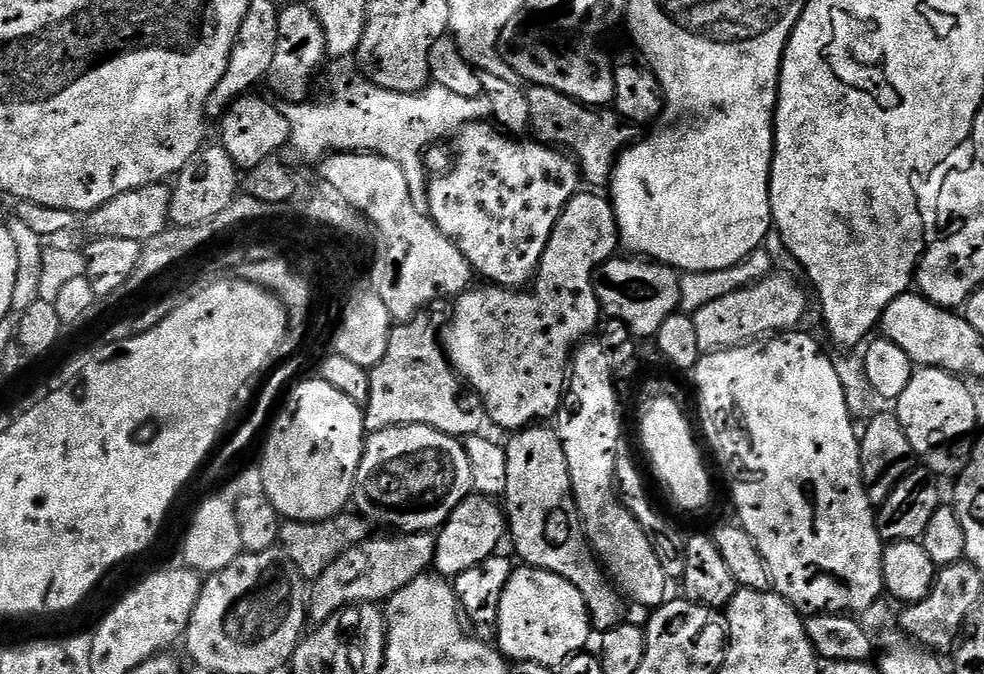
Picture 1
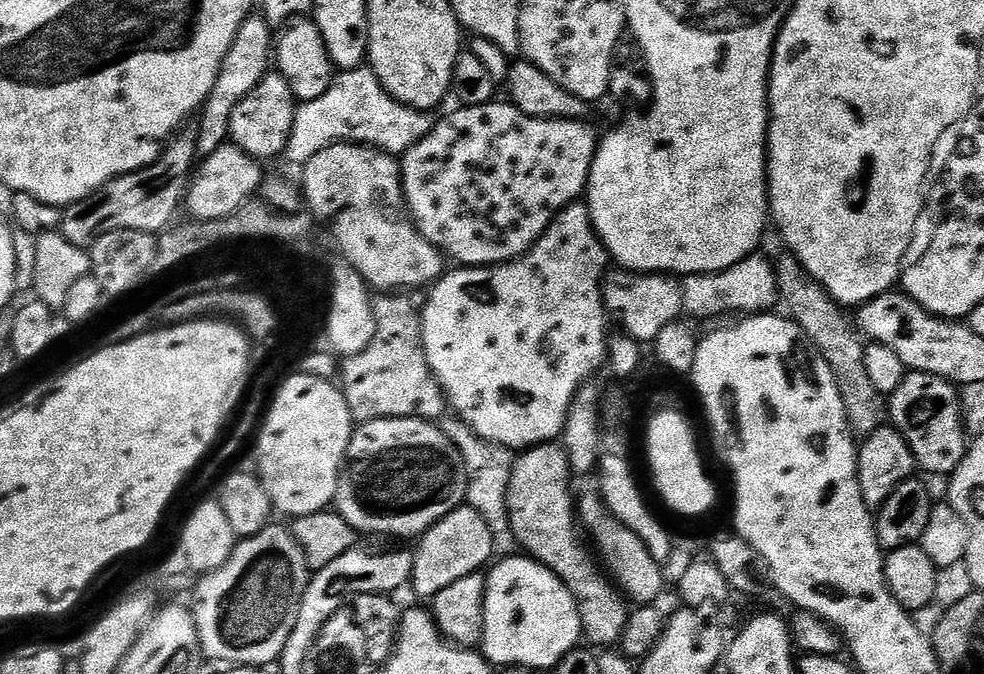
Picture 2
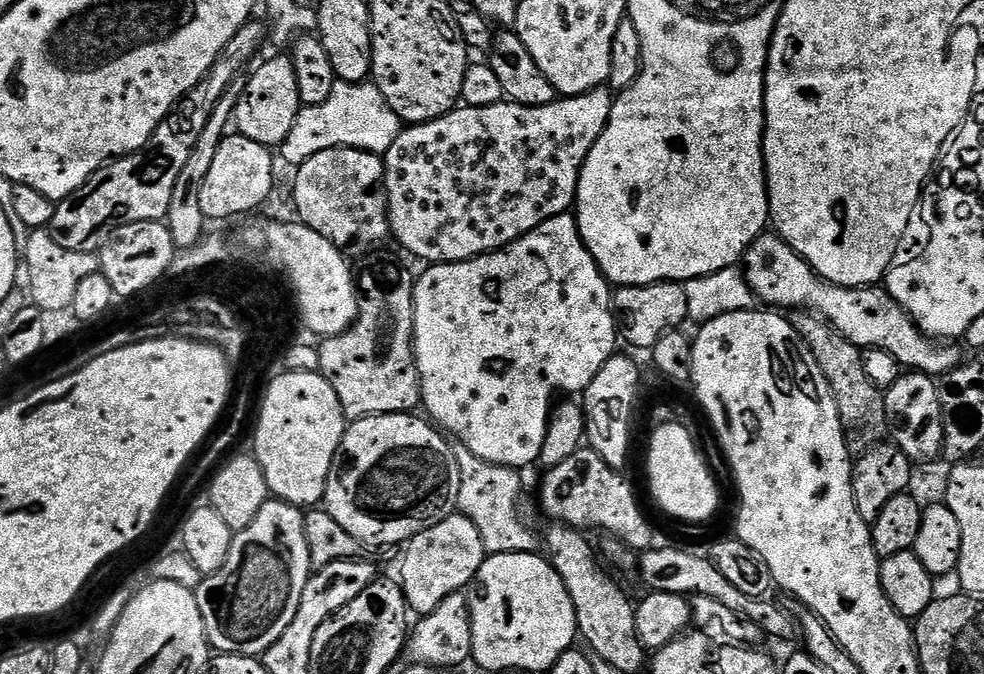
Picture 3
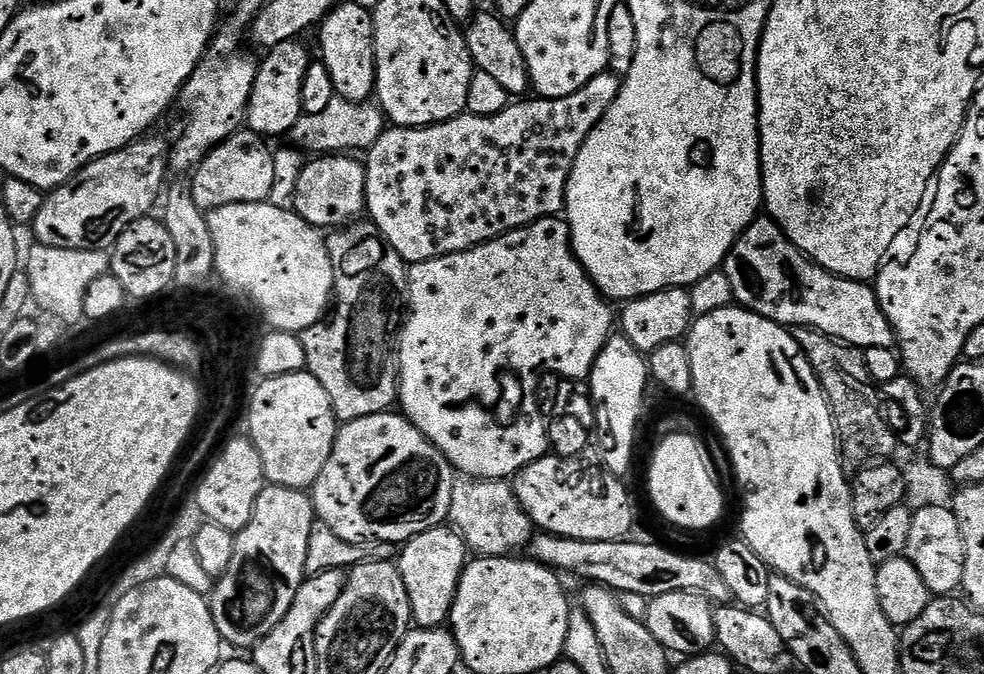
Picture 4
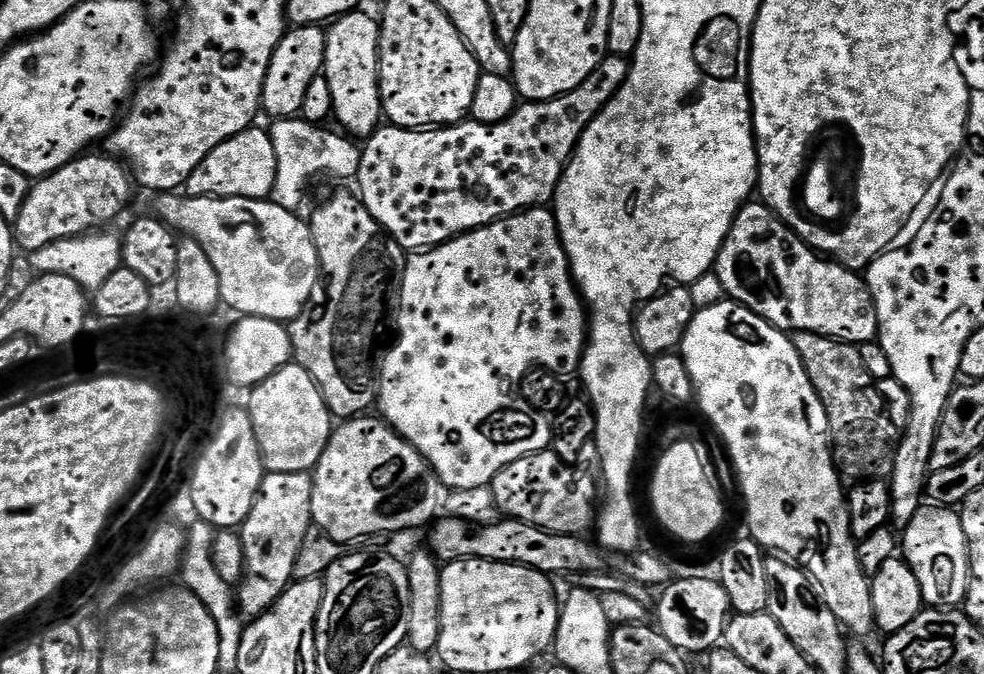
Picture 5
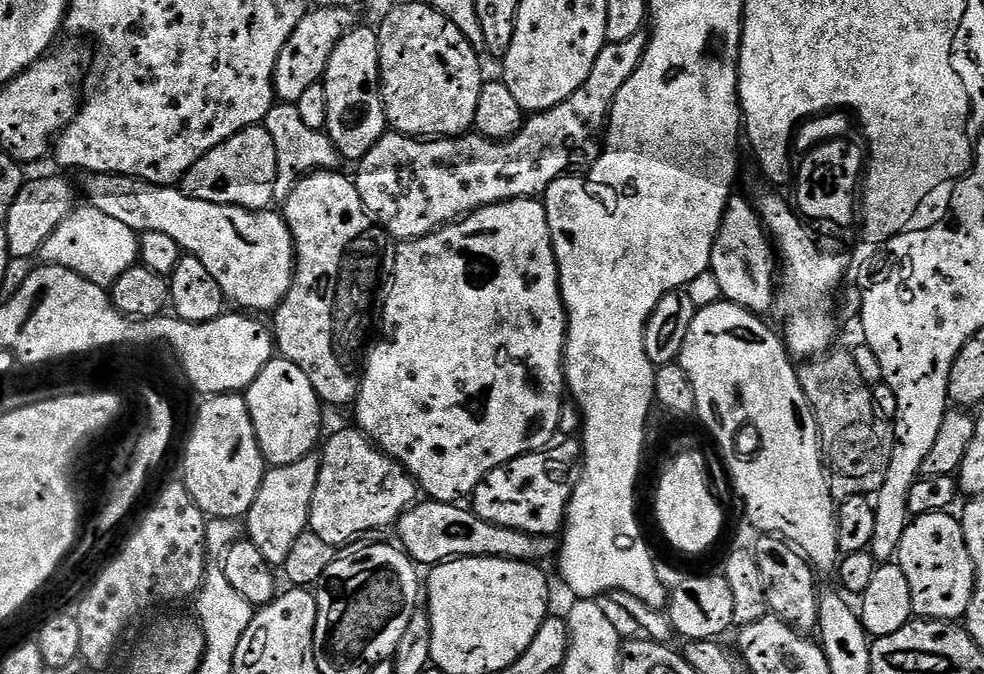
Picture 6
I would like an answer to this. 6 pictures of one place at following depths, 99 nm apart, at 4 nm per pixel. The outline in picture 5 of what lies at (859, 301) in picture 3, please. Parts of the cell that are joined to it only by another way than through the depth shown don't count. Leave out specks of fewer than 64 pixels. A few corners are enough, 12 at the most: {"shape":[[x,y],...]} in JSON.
{"shape":[[763,202],[738,210],[714,271],[781,332],[879,337],[867,279]]}

